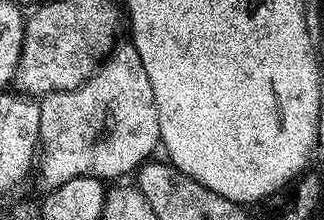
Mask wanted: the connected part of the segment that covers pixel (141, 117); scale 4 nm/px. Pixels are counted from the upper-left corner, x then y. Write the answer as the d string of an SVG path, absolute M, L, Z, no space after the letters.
M121 41L104 59L100 69L78 88L56 90L43 95L39 103L42 159L38 164L38 174L40 170L40 176L48 188L61 186L75 178L123 179L120 178L123 174L131 175L139 170L161 145L154 88L150 88L150 76L146 76L146 68L142 68L142 56L138 56L131 41Z

